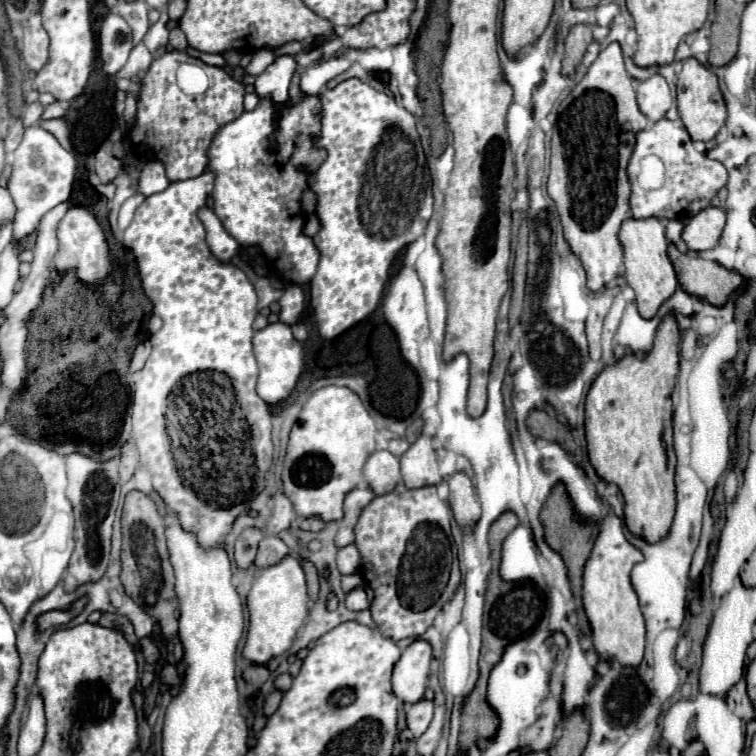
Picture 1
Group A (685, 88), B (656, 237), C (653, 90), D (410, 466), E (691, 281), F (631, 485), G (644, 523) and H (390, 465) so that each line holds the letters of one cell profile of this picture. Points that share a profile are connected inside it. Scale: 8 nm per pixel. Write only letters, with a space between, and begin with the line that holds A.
A
B
C
D
E
F G
H

